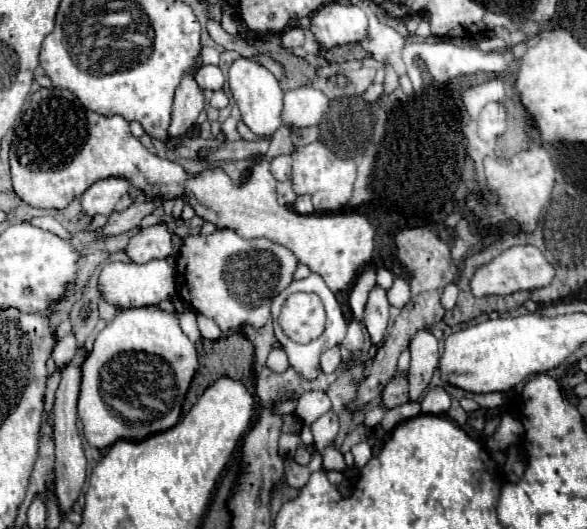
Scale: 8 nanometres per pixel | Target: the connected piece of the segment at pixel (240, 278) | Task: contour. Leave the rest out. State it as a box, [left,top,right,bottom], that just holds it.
[177,229,297,329]

